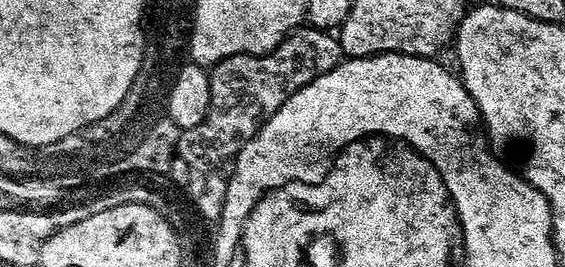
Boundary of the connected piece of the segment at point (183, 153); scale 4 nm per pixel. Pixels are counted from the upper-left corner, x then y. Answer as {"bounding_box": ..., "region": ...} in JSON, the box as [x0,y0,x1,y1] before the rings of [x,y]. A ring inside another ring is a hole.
{"bounding_box":[175,25,343,223],"region":[[[304,25],[289,33],[283,43],[269,53],[242,53],[242,59],[227,57],[211,66],[208,75],[210,105],[206,117],[198,127],[183,130],[176,138],[175,152],[182,163],[186,163],[186,171],[192,169],[188,174],[192,191],[186,197],[193,210],[204,213],[211,223],[220,219],[222,205],[220,197],[212,193],[212,185],[228,185],[224,173],[232,175],[232,164],[240,154],[240,148],[254,136],[262,122],[268,121],[270,115],[290,99],[290,95],[318,74],[325,74],[339,65],[343,57],[340,42],[331,32]],[[196,189],[208,189],[208,193],[204,193],[208,201],[200,201]]]}

